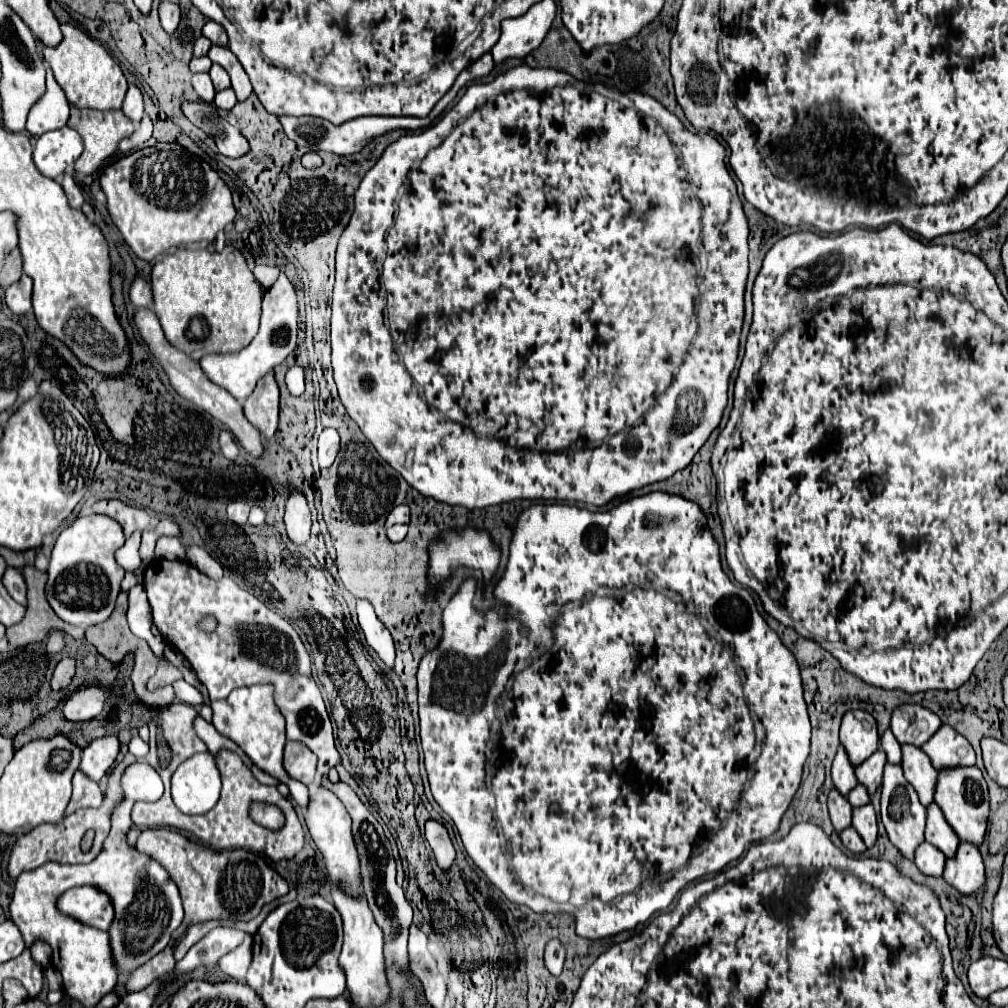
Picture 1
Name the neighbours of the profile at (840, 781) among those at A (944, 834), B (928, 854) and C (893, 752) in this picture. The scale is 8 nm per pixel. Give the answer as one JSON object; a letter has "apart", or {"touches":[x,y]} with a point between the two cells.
{"A":"apart","B":"apart","C":"apart"}

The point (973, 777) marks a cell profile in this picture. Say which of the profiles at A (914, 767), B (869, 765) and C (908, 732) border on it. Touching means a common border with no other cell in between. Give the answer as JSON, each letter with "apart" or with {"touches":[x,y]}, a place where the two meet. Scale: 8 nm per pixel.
{"A":{"touches":[935,785]},"B":"apart","C":"apart"}

